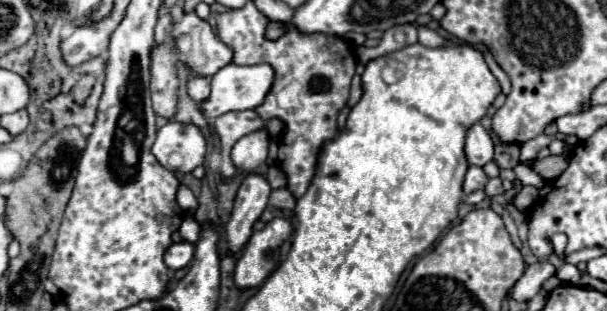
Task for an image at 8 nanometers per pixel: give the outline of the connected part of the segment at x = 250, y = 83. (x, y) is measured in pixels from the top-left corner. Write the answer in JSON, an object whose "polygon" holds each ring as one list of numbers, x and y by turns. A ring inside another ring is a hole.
{"polygon":[[229,65,217,71,211,79,211,95,209,99,199,103,199,111,207,119,215,119,227,111,245,111,245,109,255,109,257,105,263,103,265,95,269,93,273,85,273,69,269,65,251,65,251,67,241,67,241,65]]}

